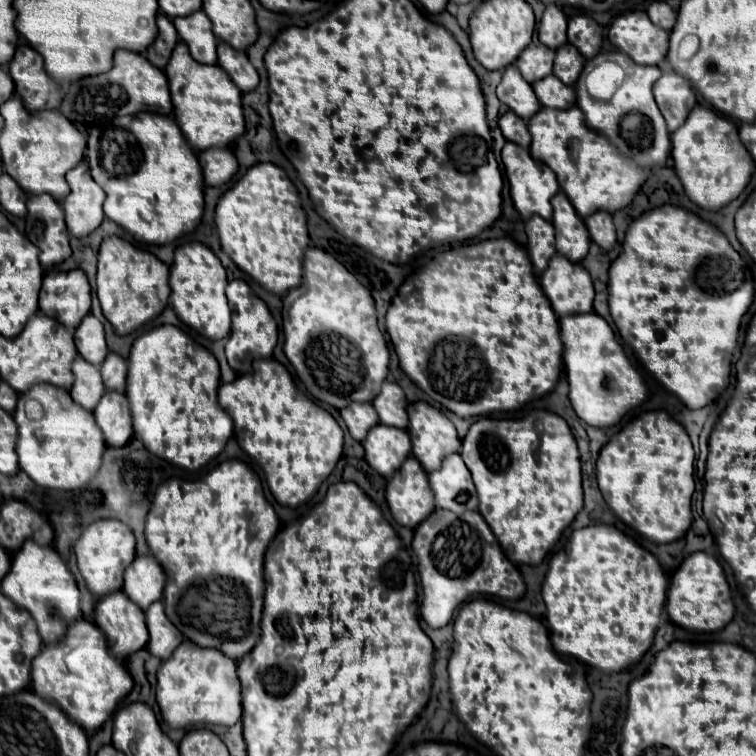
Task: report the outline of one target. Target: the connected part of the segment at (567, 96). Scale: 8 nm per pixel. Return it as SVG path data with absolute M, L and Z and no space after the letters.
M549 75L537 85L533 85L533 91L537 93L537 99L543 107L555 107L555 109L569 109L575 105L575 89L563 85L555 75Z

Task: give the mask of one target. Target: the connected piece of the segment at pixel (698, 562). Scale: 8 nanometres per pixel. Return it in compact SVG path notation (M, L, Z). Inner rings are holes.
M703 551L689 555L671 579L665 609L667 609L669 619L683 629L693 629L693 631L703 631L703 633L723 629L733 619L735 607L733 607L727 579L717 559Z

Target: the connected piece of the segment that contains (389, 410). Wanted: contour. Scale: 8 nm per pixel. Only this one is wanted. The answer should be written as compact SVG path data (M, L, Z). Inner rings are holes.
M385 381L381 387L381 393L375 397L373 407L379 413L379 419L383 425L407 429L407 399L403 389L397 383Z

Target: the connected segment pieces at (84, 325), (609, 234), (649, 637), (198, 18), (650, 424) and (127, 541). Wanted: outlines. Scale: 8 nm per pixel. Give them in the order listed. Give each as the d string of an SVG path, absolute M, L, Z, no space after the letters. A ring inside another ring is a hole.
M91 313L75 329L75 345L77 345L79 355L85 361L89 361L93 365L101 365L105 361L109 351L107 351L107 343L105 343L103 325Z
M597 211L585 219L585 227L591 235L591 241L597 243L601 249L609 251L615 247L615 227L611 215L605 211Z
M589 525L573 531L567 547L553 555L541 587L541 595L547 607L547 623L553 629L553 643L557 653L573 655L605 673L623 671L631 663L639 661L651 647L655 629L661 619L661 609L665 605L665 591L667 579L657 559L619 529L611 525ZM613 625L621 627L619 635L611 631Z
M195 11L185 17L175 17L173 25L179 39L189 47L195 61L205 65L217 65L217 37L213 35L211 21L203 11Z
M649 411L627 423L601 449L597 459L597 485L605 503L625 525L645 535L653 543L671 543L681 539L691 525L691 495L695 491L693 461L695 451L685 429L665 411Z
M103 519L91 523L77 539L77 567L85 579L87 589L95 597L105 597L119 591L123 585L123 571L135 559L135 537L131 529L117 519Z

